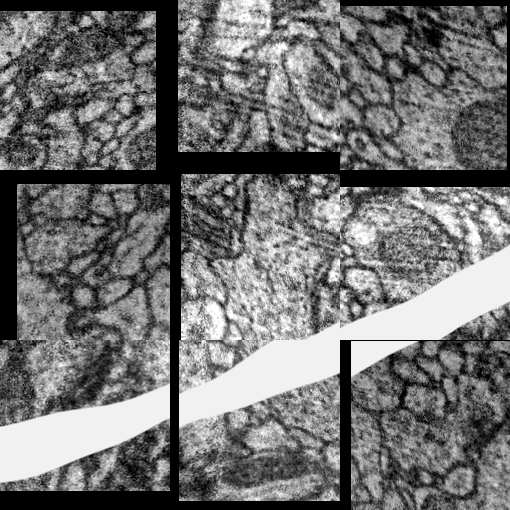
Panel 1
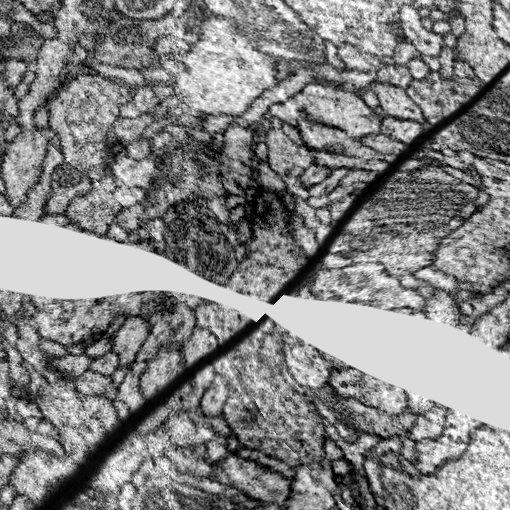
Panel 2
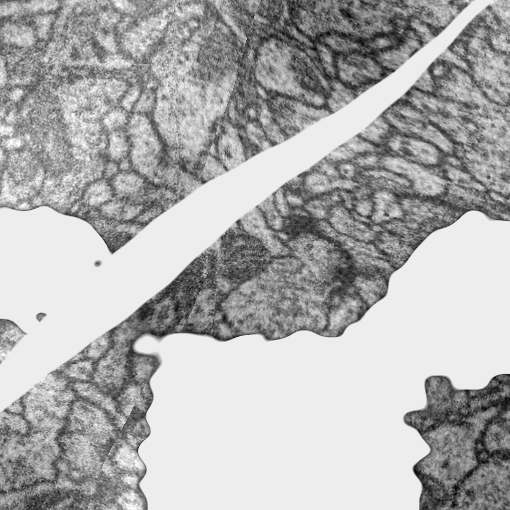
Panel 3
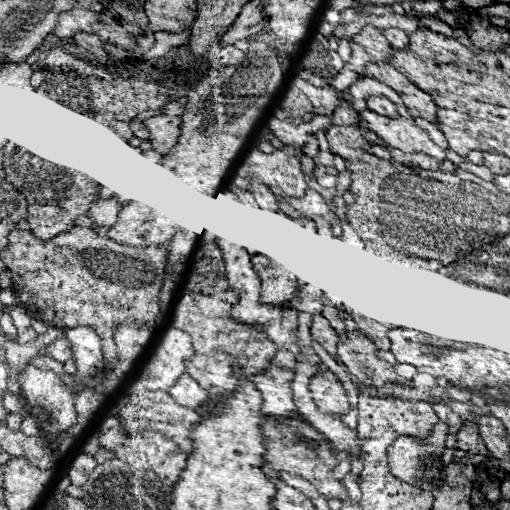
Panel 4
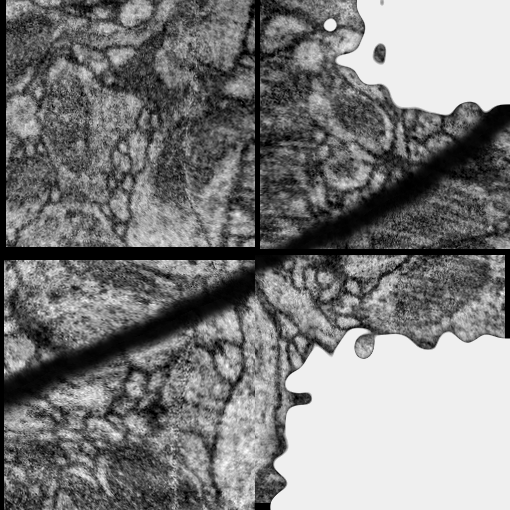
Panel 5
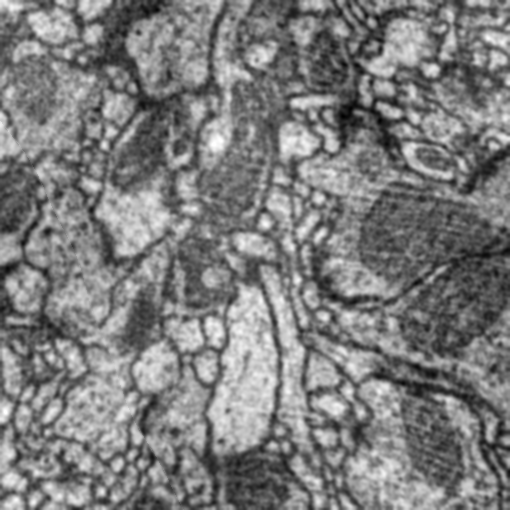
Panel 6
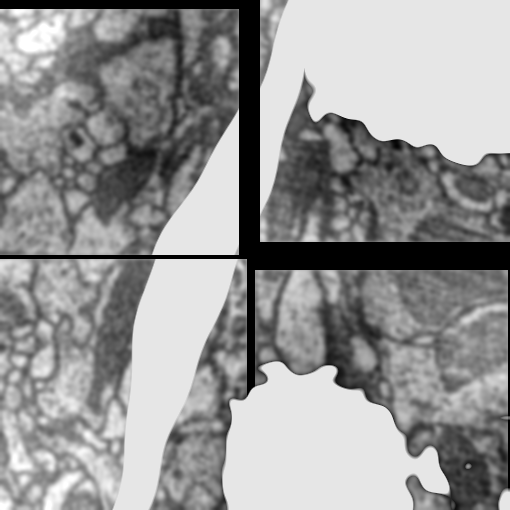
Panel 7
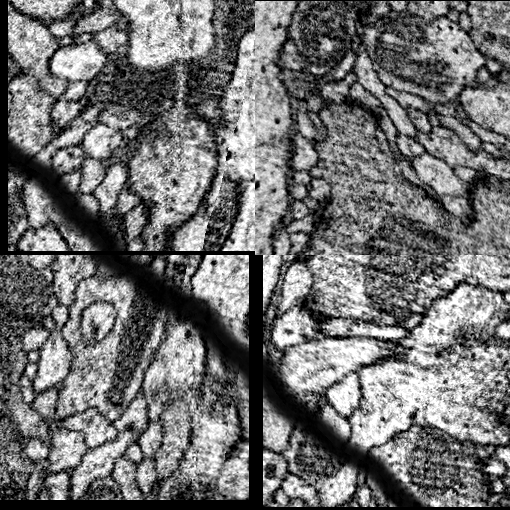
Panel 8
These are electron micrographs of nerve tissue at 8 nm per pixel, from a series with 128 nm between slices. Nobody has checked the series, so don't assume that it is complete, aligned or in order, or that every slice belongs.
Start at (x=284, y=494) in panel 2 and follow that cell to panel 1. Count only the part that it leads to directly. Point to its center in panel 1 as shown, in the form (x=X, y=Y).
(x=273, y=435)

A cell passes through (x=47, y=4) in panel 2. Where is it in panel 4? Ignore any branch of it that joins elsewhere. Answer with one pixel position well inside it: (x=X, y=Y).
(x=88, y=41)

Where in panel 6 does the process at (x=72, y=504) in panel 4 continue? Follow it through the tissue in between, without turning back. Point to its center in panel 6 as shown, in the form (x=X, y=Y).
(x=73, y=495)

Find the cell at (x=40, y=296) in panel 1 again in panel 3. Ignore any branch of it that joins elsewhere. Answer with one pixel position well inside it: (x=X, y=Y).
(x=18, y=460)

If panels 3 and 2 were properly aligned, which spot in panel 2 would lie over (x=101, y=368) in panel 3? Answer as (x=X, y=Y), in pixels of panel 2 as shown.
(x=123, y=388)

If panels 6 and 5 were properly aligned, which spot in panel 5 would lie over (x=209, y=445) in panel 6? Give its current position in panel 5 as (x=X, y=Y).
(x=227, y=454)

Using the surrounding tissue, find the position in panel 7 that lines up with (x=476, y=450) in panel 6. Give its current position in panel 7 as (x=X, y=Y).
(x=498, y=469)

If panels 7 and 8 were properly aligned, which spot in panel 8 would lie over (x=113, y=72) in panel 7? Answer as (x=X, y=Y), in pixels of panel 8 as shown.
(x=152, y=90)

